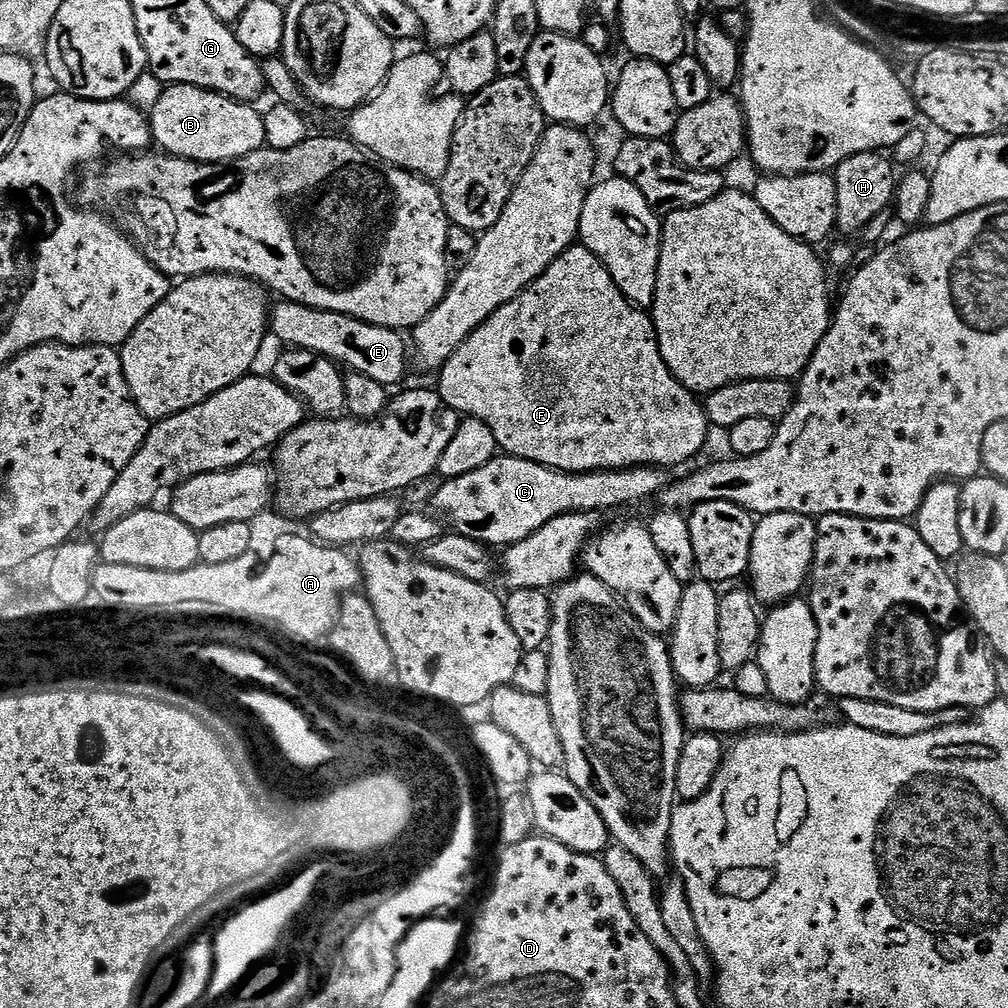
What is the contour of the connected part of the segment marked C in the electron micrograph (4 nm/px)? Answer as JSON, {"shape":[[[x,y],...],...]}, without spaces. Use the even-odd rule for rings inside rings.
{"shape":[[[497,454],[486,466],[470,474],[462,474],[453,480],[444,480],[436,492],[436,508],[452,519],[451,527],[482,544],[507,546],[521,544],[530,534],[534,534],[546,522],[571,512],[607,513],[607,508],[624,508],[627,504],[640,504],[643,500],[659,497],[668,487],[670,476],[662,468],[623,468],[621,472],[560,472],[557,468],[547,468],[517,456]]]}

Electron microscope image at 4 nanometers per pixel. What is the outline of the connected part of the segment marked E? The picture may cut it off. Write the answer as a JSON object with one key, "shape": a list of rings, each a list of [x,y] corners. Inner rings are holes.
{"shape":[[[280,302],[270,312],[270,332],[274,337],[284,343],[288,348],[305,348],[314,354],[322,354],[326,358],[336,361],[337,364],[353,372],[366,374],[366,378],[374,378],[374,382],[382,382],[385,386],[393,386],[403,378],[406,372],[406,350],[408,346],[399,331],[395,328],[383,328],[367,324],[361,320],[355,320],[352,316],[338,314],[330,310],[318,310],[305,304],[293,304],[291,302]]]}

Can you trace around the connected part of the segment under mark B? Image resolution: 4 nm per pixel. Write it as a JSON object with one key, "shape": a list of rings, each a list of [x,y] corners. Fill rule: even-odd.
{"shape":[[[174,84],[163,89],[161,97],[156,105],[150,109],[150,123],[152,125],[152,138],[155,147],[160,147],[161,153],[176,156],[179,160],[193,160],[199,164],[227,164],[229,160],[237,160],[246,154],[256,152],[258,149],[265,147],[264,139],[266,138],[266,126],[264,125],[263,115],[258,111],[255,112],[252,104],[244,104],[240,100],[231,100],[229,96],[224,96],[221,92],[211,92],[205,88],[198,86],[190,86],[189,84]]]}

